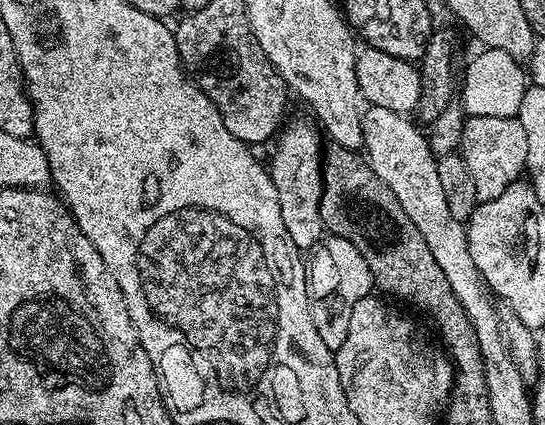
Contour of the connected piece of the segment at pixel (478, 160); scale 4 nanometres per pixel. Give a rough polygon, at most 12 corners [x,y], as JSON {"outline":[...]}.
{"outline":[[467,116],[459,148],[481,202],[527,167],[525,126]]}

